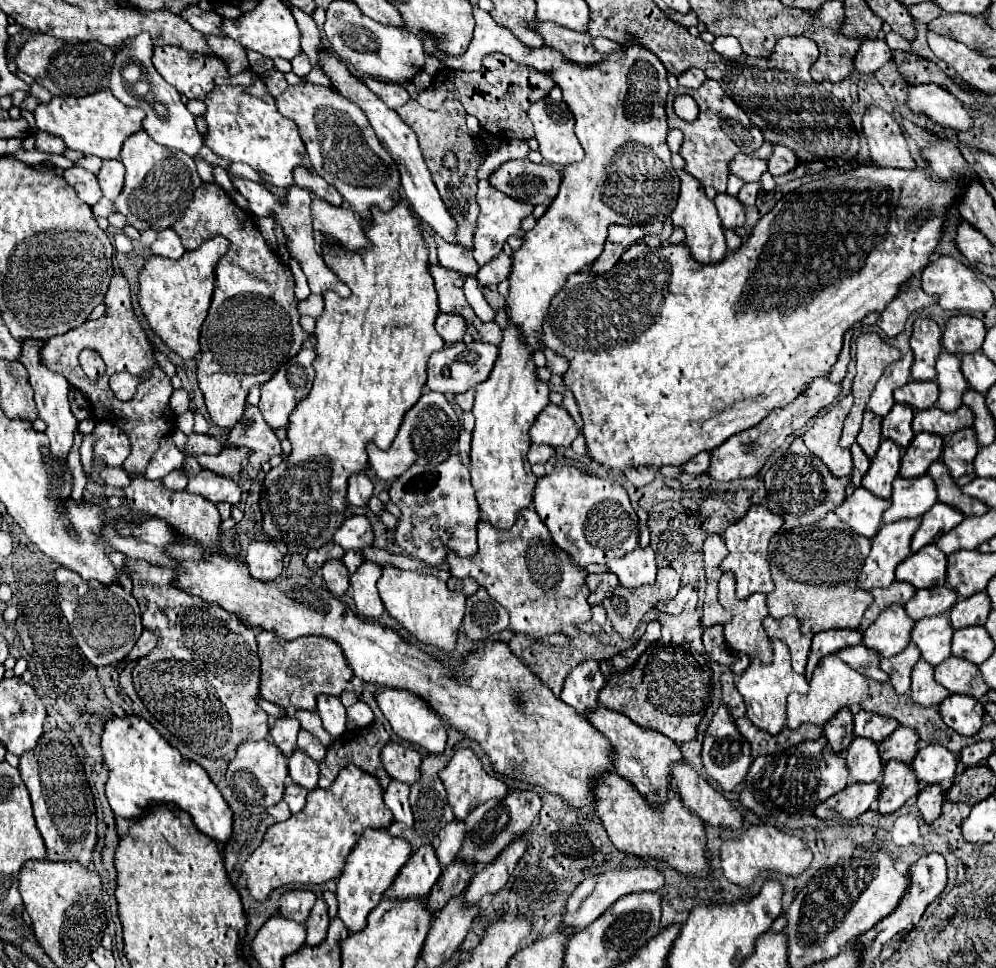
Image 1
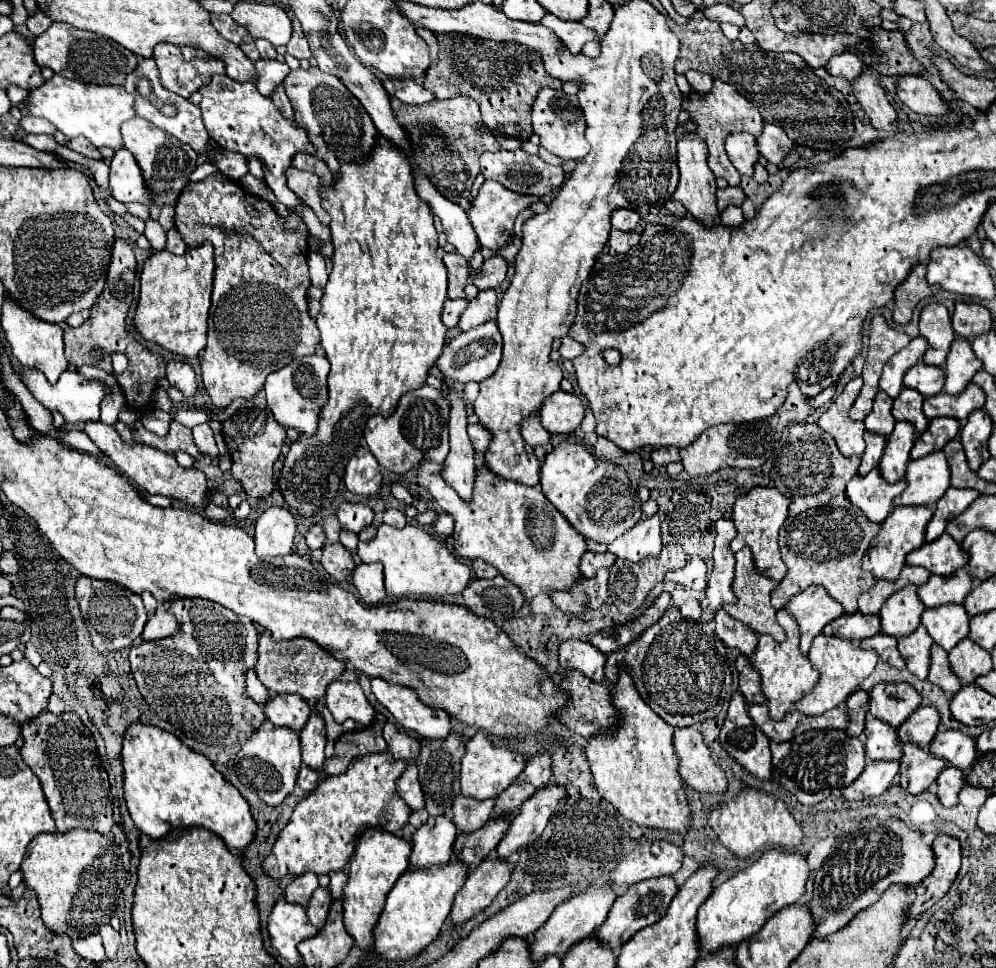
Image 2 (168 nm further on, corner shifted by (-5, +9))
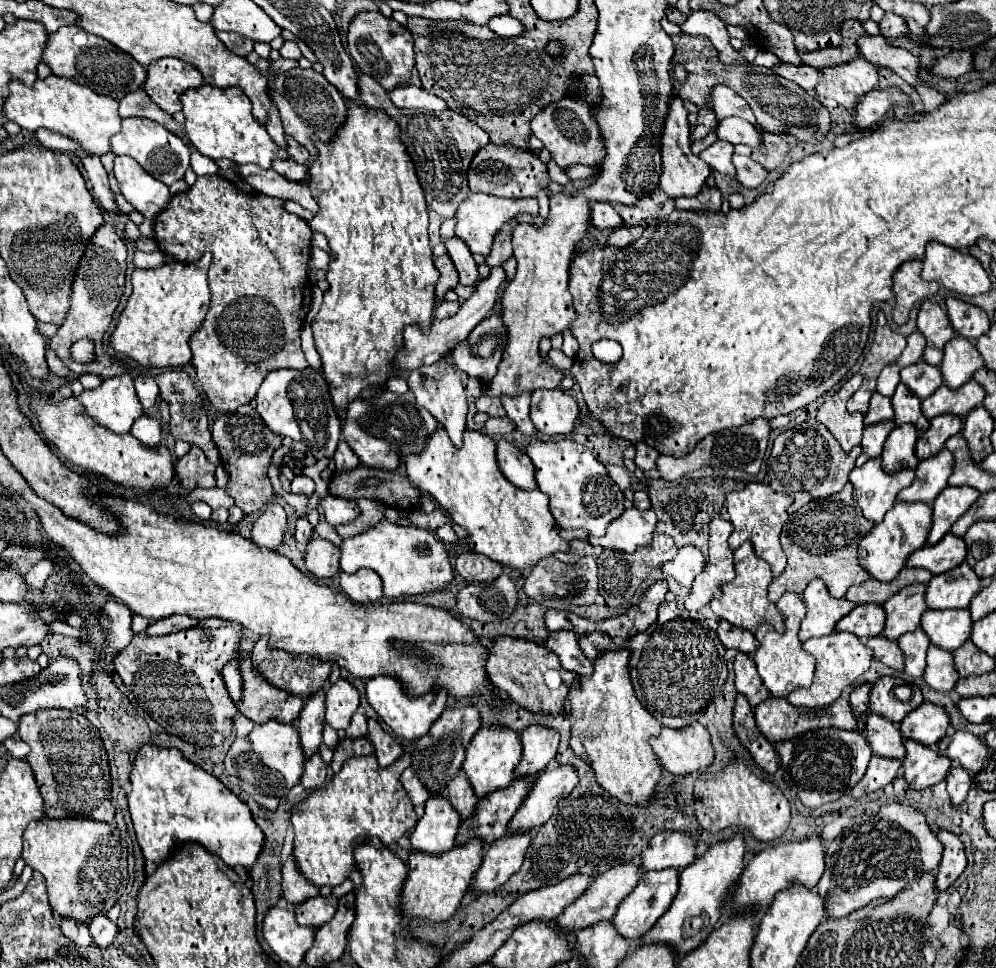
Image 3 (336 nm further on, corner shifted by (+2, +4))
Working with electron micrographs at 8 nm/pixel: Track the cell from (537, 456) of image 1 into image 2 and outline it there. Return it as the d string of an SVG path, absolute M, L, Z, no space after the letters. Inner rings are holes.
M530 415L530 417L526 417L526 419L522 421L520 435L522 435L522 439L524 439L530 447L548 445L548 441L550 441L550 433L540 425L538 415Z

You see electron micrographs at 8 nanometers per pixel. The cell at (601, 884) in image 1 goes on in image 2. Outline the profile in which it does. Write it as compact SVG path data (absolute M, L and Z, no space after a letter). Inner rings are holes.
M648 841L638 845L624 861L620 861L618 867L608 873L608 881L614 887L622 887L650 877L674 875L682 867L682 859L684 853L680 847L668 841Z

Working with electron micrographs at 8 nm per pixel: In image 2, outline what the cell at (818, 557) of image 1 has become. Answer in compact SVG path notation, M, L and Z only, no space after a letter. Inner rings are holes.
M836 495L822 507L788 517L780 529L780 551L788 565L788 573L772 591L774 609L782 609L796 593L810 585L822 585L838 603L844 605L846 613L856 613L858 595L876 583L874 575L862 571L860 561L878 531L880 525L866 519L862 511L846 499L846 495Z

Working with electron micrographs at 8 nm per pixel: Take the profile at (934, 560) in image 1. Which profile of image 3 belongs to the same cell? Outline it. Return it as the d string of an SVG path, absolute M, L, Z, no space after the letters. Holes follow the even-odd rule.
M949 532L937 544L915 550L907 558L907 566L925 568L931 574L943 574L947 570L957 568L965 560L965 554L967 554L967 548L965 548L963 538L957 538Z

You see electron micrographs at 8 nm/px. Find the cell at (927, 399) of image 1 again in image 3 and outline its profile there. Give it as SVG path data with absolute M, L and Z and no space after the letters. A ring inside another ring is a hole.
M915 362L907 368L901 370L901 382L913 392L917 394L921 400L931 396L941 384L941 370L937 366L931 366L927 362Z

